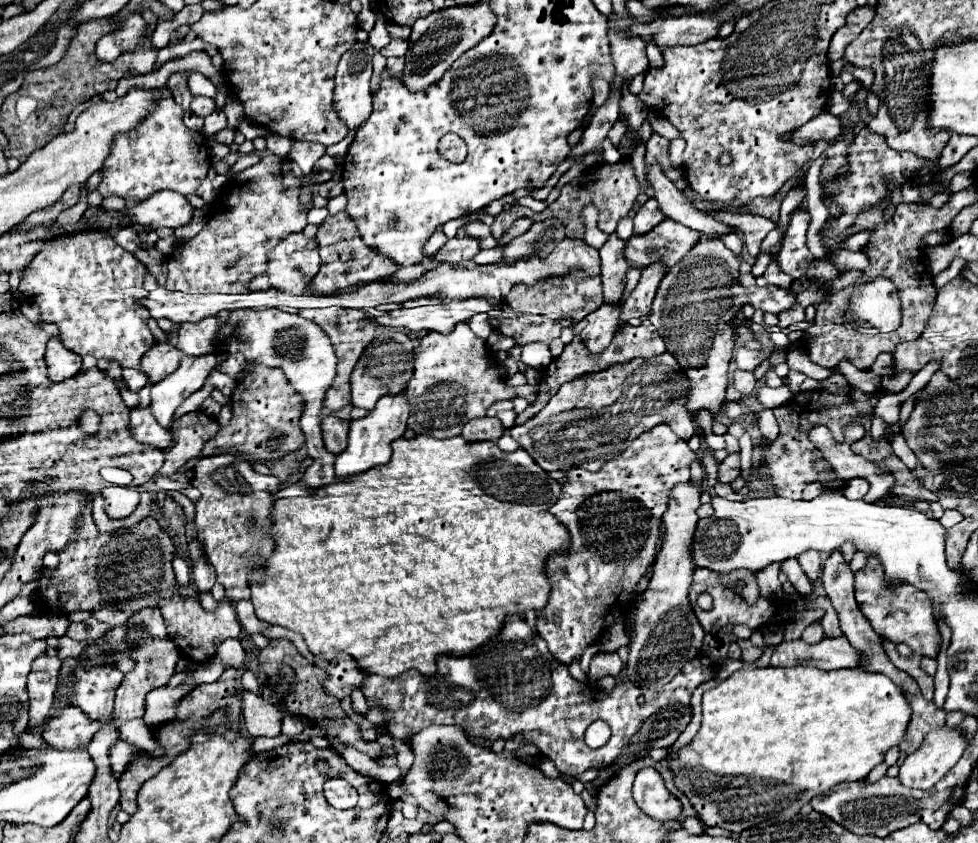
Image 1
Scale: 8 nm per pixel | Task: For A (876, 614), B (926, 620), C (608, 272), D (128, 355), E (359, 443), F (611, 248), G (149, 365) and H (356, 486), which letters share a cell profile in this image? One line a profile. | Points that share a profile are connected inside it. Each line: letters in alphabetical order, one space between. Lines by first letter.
A B
C F
D
E
G
H

